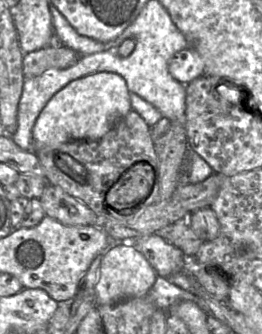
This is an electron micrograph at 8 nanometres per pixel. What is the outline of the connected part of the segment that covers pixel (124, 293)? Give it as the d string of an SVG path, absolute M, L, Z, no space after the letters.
M119 245L107 249L101 256L99 276L94 288L95 304L114 305L130 298L146 296L157 276L145 257L133 246Z

